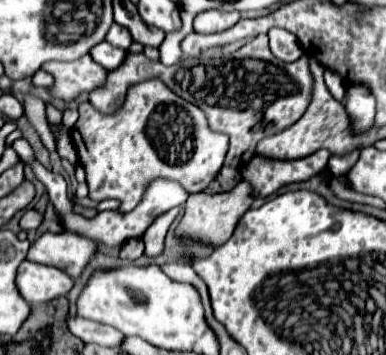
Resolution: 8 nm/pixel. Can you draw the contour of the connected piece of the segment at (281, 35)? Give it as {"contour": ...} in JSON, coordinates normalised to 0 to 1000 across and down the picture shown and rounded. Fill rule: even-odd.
{"contour":[[[733,82],[697,87],[697,138],[728,172],[769,172],[785,155],[785,138],[769,104],[759,104],[759,93]]]}

